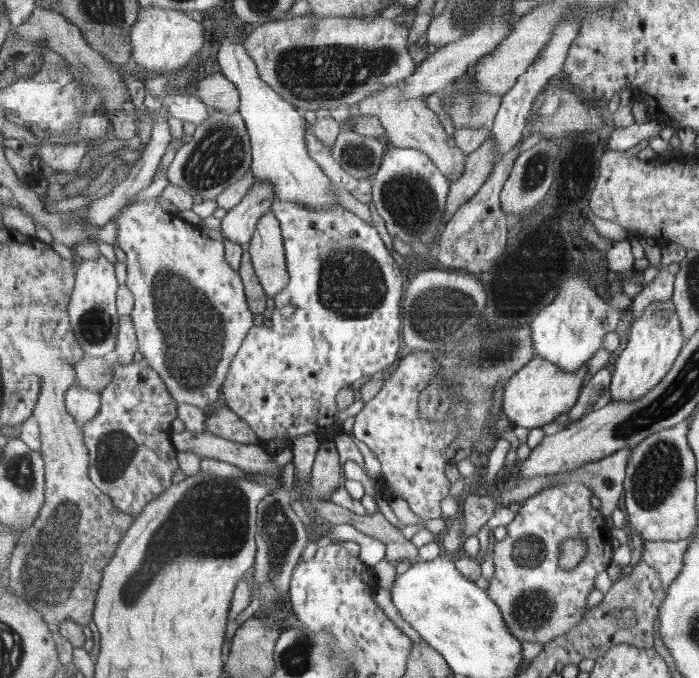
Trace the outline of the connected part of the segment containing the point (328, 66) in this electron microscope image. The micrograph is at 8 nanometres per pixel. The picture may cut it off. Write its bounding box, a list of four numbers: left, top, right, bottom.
[243,16,415,104]

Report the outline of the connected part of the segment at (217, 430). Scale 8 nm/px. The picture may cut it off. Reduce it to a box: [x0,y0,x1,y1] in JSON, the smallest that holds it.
[205,404,260,445]

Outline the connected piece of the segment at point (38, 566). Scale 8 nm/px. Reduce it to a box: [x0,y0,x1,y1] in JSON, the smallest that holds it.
[7,360,132,625]

